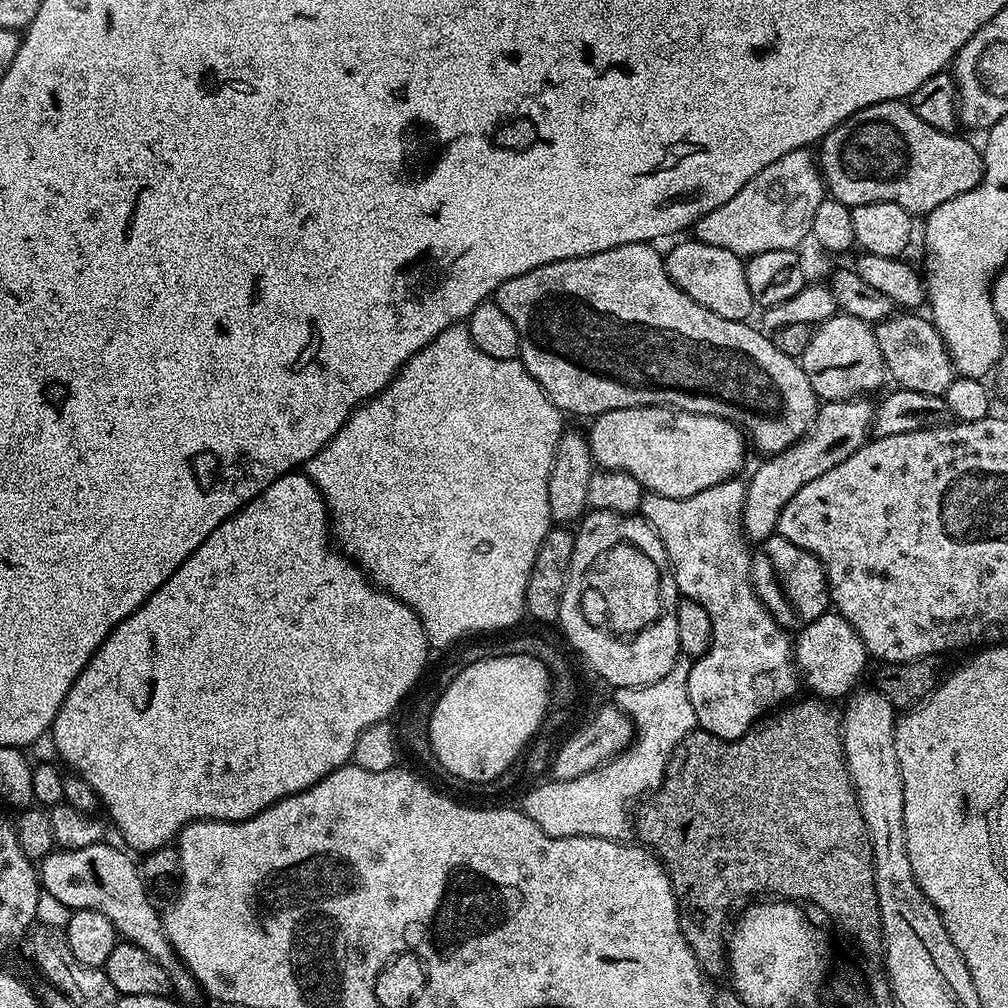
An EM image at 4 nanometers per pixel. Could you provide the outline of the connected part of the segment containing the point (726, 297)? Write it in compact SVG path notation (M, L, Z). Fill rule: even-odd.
M689 238L666 252L664 265L672 281L694 298L698 306L706 306L706 310L714 310L714 314L722 314L722 318L742 321L747 321L754 311L750 286L746 286L745 261L738 254Z

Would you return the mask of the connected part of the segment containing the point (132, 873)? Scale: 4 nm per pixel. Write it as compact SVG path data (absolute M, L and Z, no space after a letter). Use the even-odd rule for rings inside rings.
M108 843L82 846L82 850L53 850L38 864L43 891L54 895L63 906L71 910L98 910L106 914L121 941L146 950L150 958L154 958L166 969L168 977L172 979L175 999L180 1002L185 1000L188 1004L194 1003L196 999L201 999L201 986L184 967L172 948L172 943L166 938L161 913L156 913L157 905L146 891L146 881L137 861L135 864L131 860L133 857L123 847L115 848Z

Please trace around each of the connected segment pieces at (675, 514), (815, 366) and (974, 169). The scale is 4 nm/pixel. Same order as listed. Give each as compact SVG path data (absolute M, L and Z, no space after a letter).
M733 478L698 494L690 494L690 498L666 498L657 492L648 492L642 498L639 510L639 515L648 521L658 538L662 538L681 597L698 602L698 606L710 614L714 638L710 642L710 650L692 660L688 689L697 725L723 740L742 738L742 734L752 729L757 720L791 701L797 695L796 684L798 688L793 637L769 614L752 588L752 552L742 527L745 487L743 479Z
M839 313L813 329L810 345L800 357L816 396L824 402L872 394L886 380L884 359L875 329L864 320Z
M887 100L858 110L819 141L818 163L827 195L854 209L870 202L894 202L913 214L927 214L963 192L974 190L984 178L984 156L974 145L951 131L935 129L914 114L904 100Z

